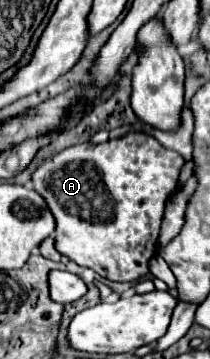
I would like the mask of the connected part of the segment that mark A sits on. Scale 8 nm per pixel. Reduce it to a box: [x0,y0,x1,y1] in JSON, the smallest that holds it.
[32,131,186,281]

